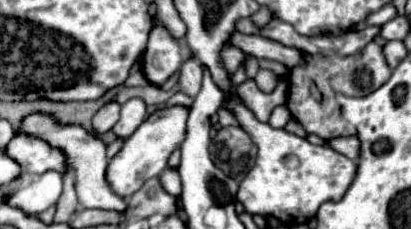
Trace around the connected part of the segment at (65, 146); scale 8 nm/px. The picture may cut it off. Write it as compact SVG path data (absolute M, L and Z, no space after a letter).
M47 112L27 114L21 120L19 128L25 134L41 138L47 144L51 144L53 148L59 148L63 152L67 166L75 172L75 190L77 190L79 204L83 208L101 208L101 210L115 210L115 212L127 210L127 200L121 198L119 194L115 194L105 178L107 156L105 156L105 142L101 140L101 136L97 136L95 132L89 132L81 124L61 124L55 114L47 114Z

